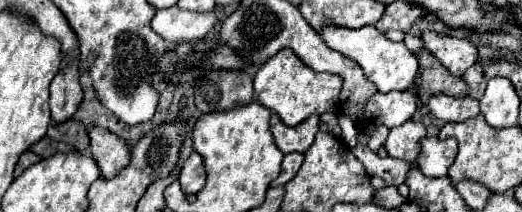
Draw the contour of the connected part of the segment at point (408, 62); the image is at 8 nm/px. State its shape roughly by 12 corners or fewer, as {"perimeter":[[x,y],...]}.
{"perimeter":[[326,24],[328,48],[356,60],[380,92],[410,90],[416,56],[374,26]]}

